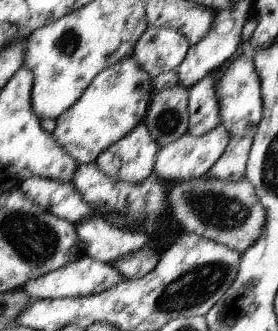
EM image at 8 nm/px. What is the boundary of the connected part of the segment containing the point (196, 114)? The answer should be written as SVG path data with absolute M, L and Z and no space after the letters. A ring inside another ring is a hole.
M238 49L221 67L207 74L189 89L189 126L188 132L195 137L214 130L222 123L220 120L220 106L216 96L216 82L243 52Z

